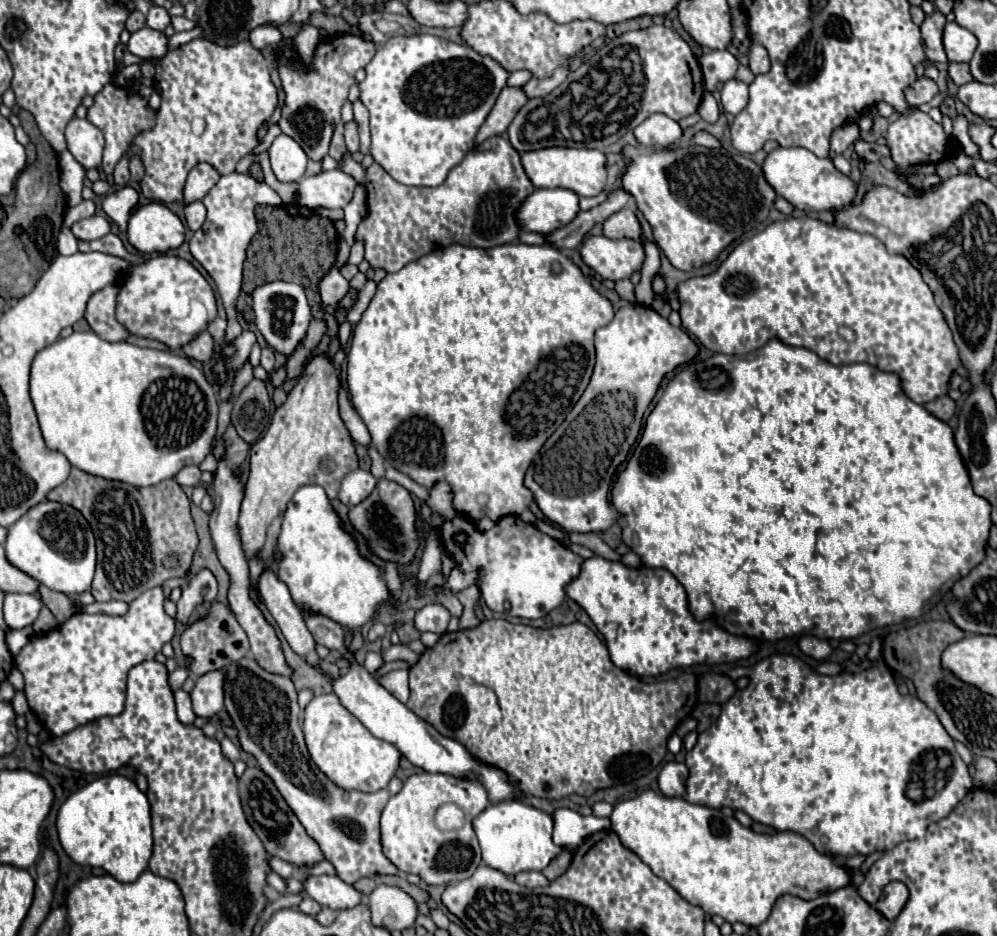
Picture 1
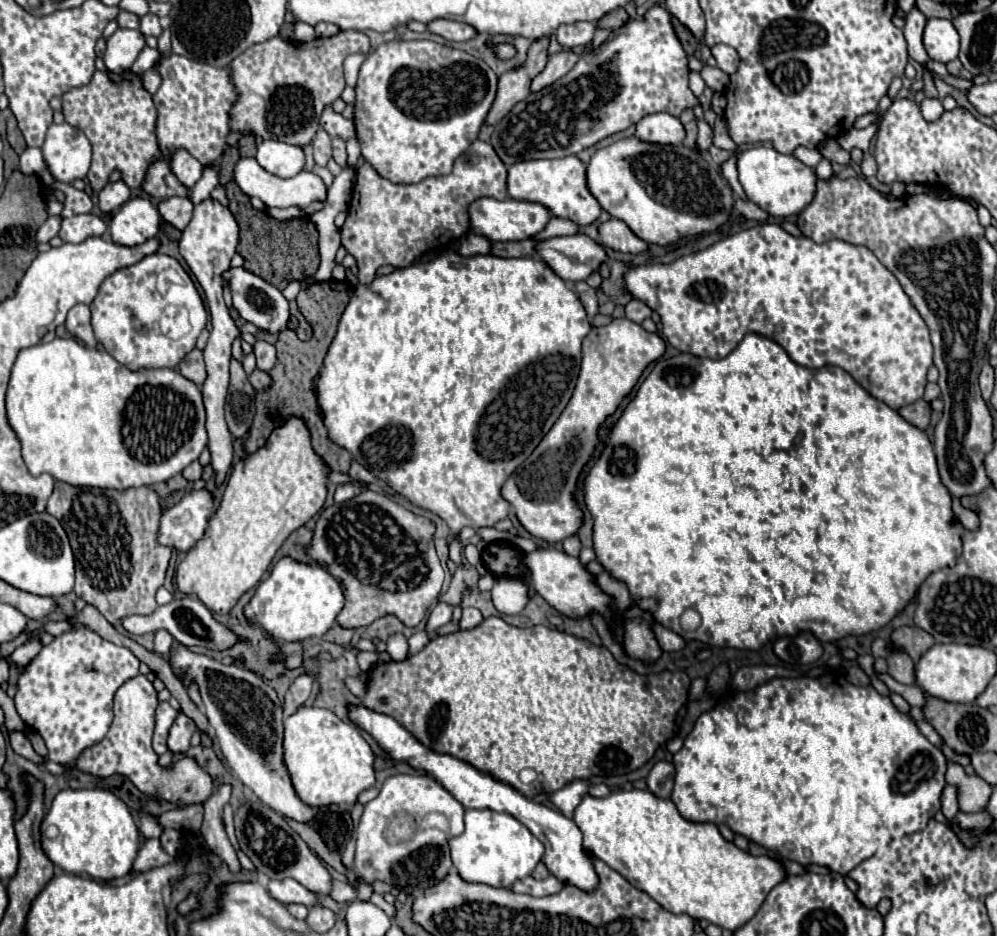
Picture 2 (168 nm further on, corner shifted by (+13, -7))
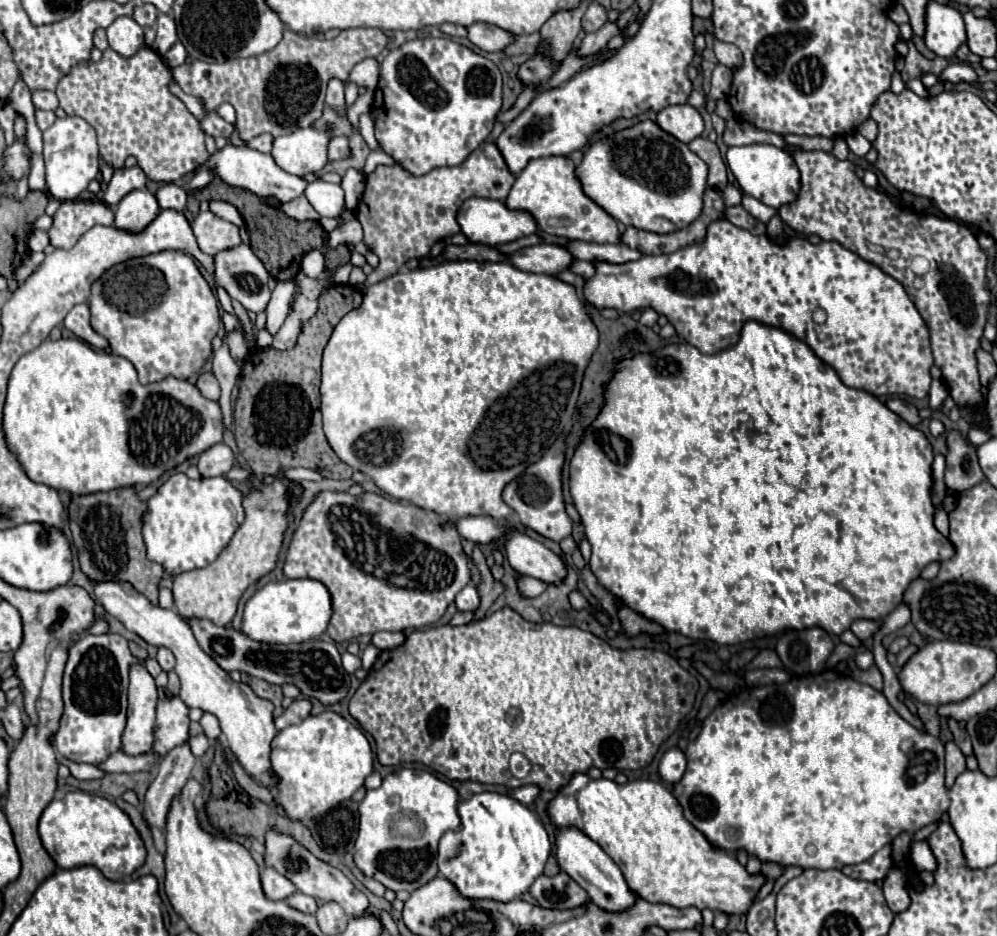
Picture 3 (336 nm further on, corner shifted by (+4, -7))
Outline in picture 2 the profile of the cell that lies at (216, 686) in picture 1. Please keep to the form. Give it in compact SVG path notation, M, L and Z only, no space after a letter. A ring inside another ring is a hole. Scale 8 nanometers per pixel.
M179 711L171 731L169 731L169 739L167 739L167 745L173 753L183 753L189 749L189 739L191 735L197 731L197 725L193 719L189 719L183 711Z

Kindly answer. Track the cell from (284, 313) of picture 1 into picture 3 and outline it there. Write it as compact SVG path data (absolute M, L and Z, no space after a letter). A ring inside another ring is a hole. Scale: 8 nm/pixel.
M240 243L240 247L230 247L228 251L220 251L220 255L214 255L214 279L220 287L228 291L228 295L236 301L240 301L248 311L260 313L266 309L270 301L270 291L266 285L268 271L260 263L260 259L252 253L250 245Z

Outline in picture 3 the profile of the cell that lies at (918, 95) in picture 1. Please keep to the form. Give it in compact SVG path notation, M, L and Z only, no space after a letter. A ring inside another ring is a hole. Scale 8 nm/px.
M950 63L950 65L940 74L939 81L950 81L953 84L961 82L973 82L978 79L973 68L964 63Z

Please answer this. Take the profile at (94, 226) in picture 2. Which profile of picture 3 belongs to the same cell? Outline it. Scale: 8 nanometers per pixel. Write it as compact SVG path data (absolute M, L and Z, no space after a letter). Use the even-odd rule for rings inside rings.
M62 201L52 217L52 227L48 229L50 245L56 249L70 249L90 227L112 225L114 213L102 201Z

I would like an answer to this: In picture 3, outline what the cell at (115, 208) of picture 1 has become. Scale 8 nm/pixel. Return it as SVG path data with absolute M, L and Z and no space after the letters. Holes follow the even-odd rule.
M138 165L114 169L114 175L112 175L112 179L104 191L104 203L108 203L110 207L118 205L118 201L126 193L130 193L134 189L144 189L146 181L148 181L148 177L144 175L144 171Z

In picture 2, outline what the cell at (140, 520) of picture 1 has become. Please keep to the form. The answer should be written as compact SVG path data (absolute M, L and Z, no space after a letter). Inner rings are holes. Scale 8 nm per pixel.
M55 481L55 491L53 495L49 497L47 501L47 513L51 513L53 517L57 517L63 525L63 529L67 531L69 535L69 541L71 541L71 549L73 549L73 555L75 555L75 571L77 571L77 579L75 579L75 593L77 597L81 597L85 603L93 605L99 609L99 613L111 623L111 625L119 625L119 619L125 617L125 615L151 615L155 609L157 609L157 601L155 601L155 593L157 589L163 585L165 581L165 573L167 573L167 567L169 567L169 559L173 555L171 547L163 547L157 537L159 537L159 519L161 519L161 513L163 513L163 505L161 505L161 497L155 489L151 487L139 487L139 489L129 489L129 491L115 491L115 489L97 489L97 487L75 487L75 485L69 485L69 483L63 483L63 481Z

